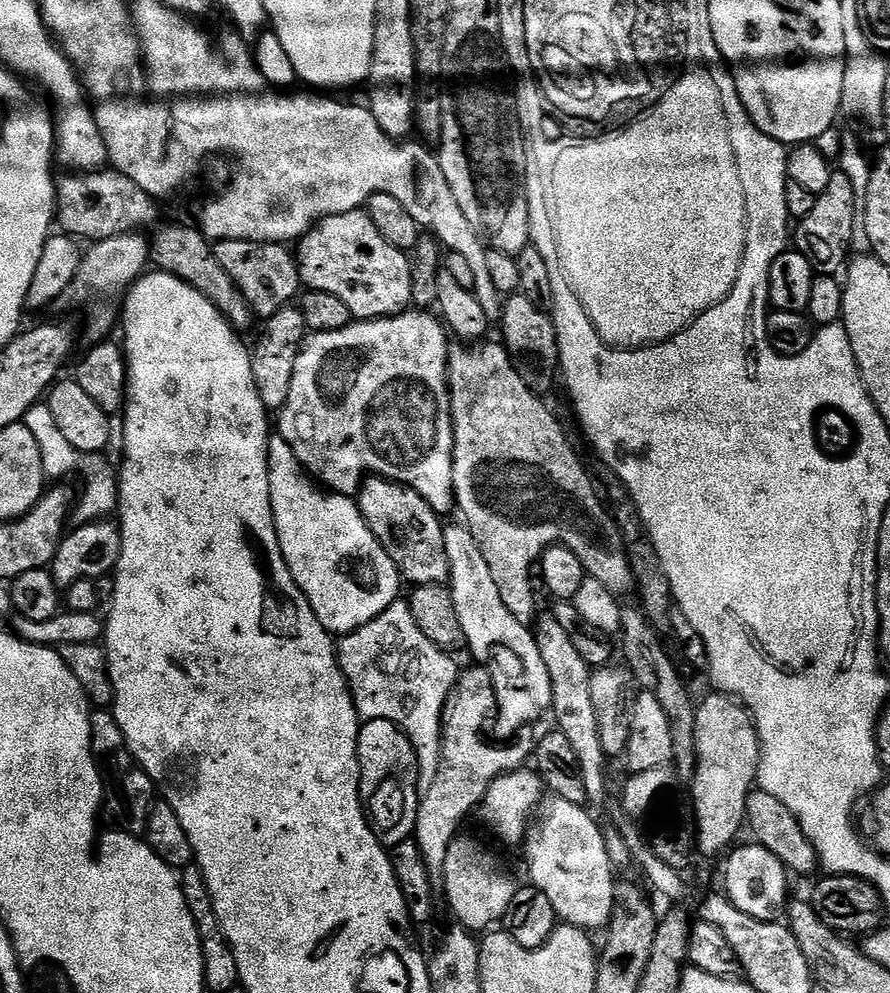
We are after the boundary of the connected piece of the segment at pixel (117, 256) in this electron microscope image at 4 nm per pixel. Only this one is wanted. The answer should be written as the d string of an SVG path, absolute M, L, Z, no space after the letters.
M127 232L114 238L97 240L91 245L92 248L83 253L80 257L80 265L76 268L76 277L63 289L64 293L59 293L58 304L64 308L72 308L75 304L92 303L92 309L88 312L88 336L89 341L100 342L109 335L112 327L118 324L118 301L125 295L127 289L131 288L141 276L144 275L150 264L150 240L144 234Z

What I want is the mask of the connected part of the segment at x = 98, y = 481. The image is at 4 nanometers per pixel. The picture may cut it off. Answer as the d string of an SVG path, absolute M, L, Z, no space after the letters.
M41 402L27 412L22 421L34 434L34 442L38 442L38 450L42 450L42 466L44 475L49 481L60 482L63 476L72 476L75 472L84 475L84 493L74 500L74 520L77 525L89 524L95 520L107 520L120 507L120 486L118 472L103 459L103 455L88 455L79 452L70 445L62 431L59 430L47 403Z

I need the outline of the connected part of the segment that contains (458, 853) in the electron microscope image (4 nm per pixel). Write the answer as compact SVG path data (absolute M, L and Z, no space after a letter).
M461 834L451 842L443 876L442 887L457 918L455 921L476 934L491 929L504 918L518 887L502 870L497 858L480 841L467 834Z

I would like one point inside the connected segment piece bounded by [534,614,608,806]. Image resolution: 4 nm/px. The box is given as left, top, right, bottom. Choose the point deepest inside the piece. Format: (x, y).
(570, 675)

